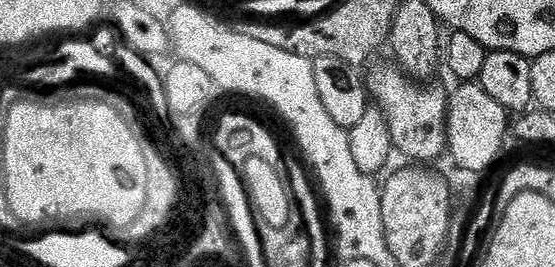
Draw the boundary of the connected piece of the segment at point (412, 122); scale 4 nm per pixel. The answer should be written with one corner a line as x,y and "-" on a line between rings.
398,66
379,67
369,75
369,95
380,111
385,113
385,121
393,137
393,145
405,160
419,165
431,165
434,159
447,149
447,100
448,92
426,91
411,76

